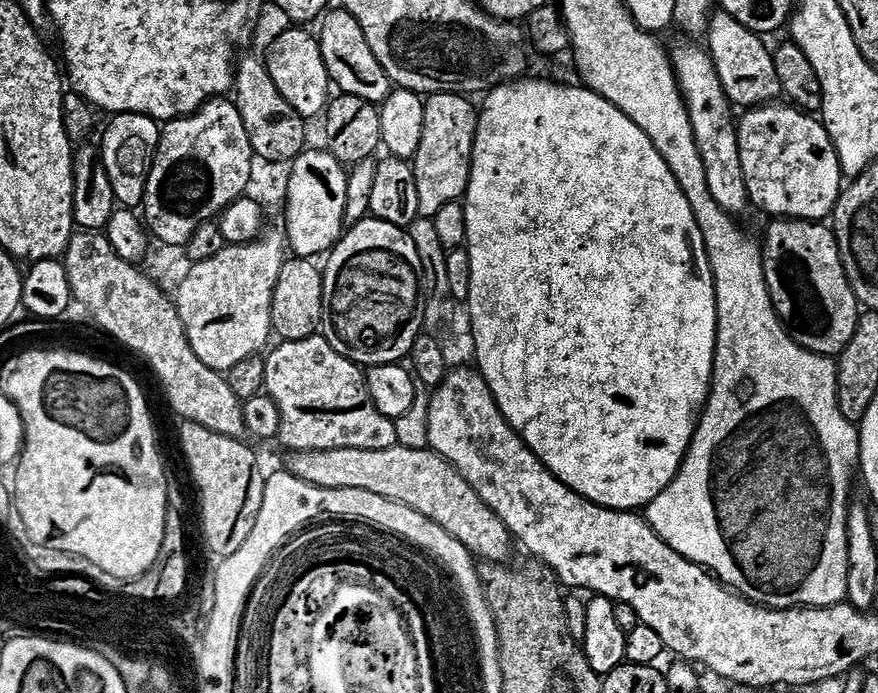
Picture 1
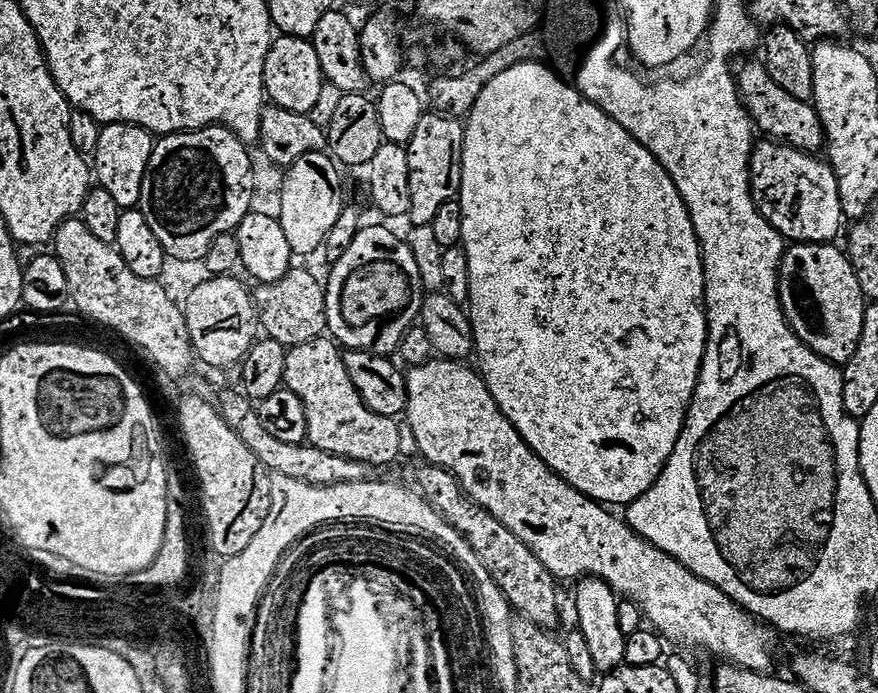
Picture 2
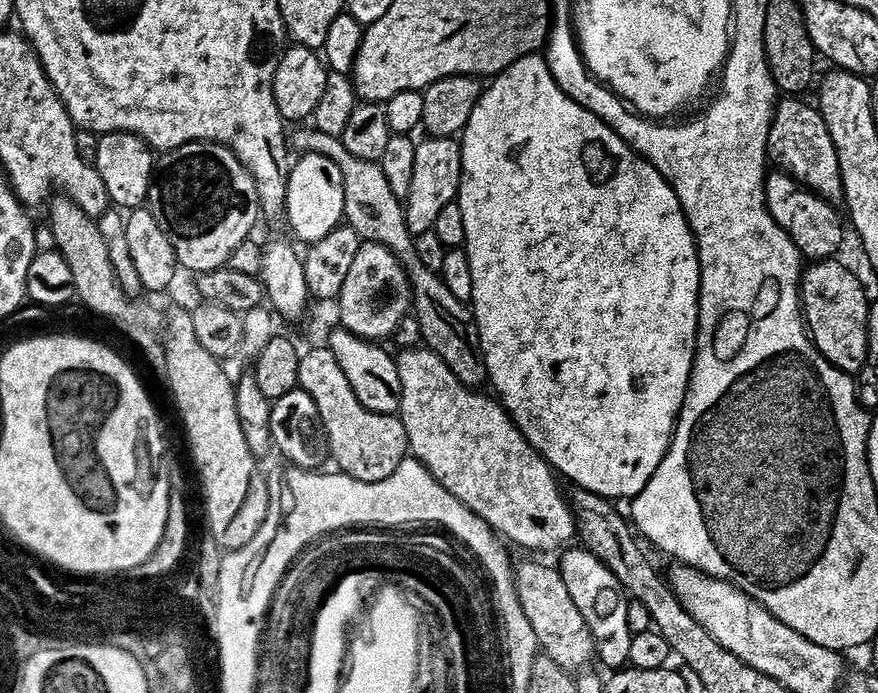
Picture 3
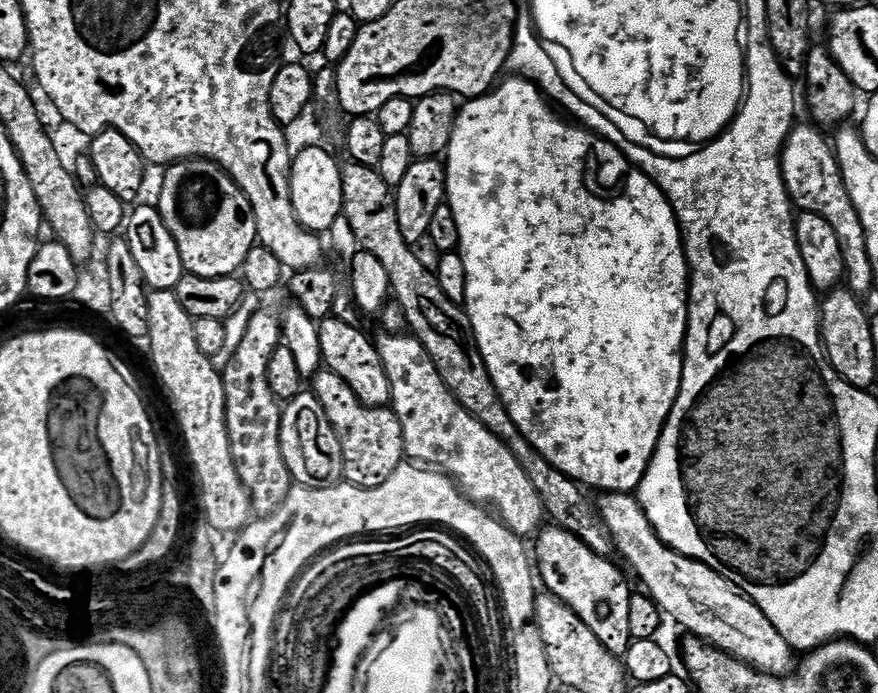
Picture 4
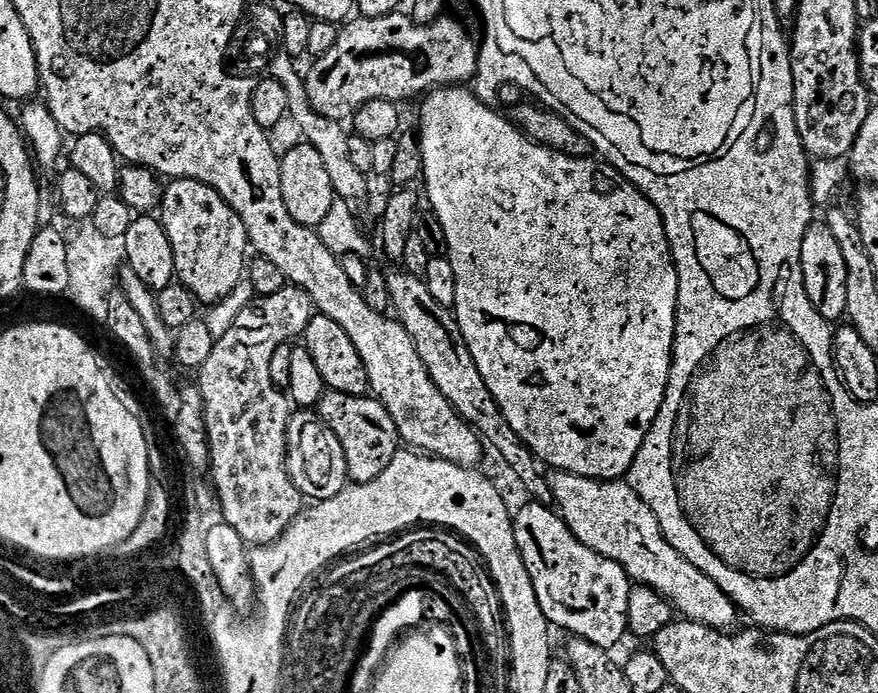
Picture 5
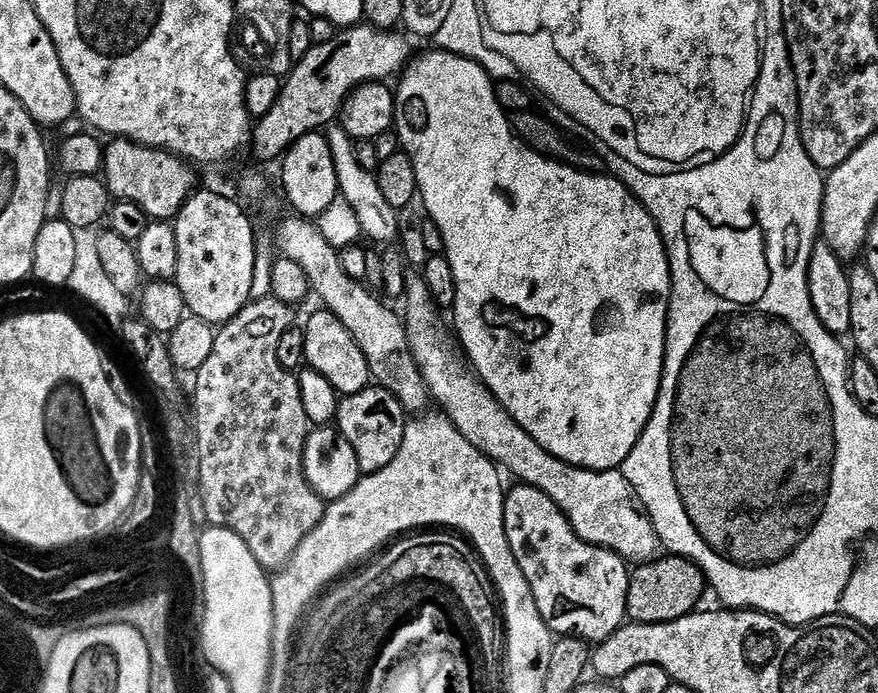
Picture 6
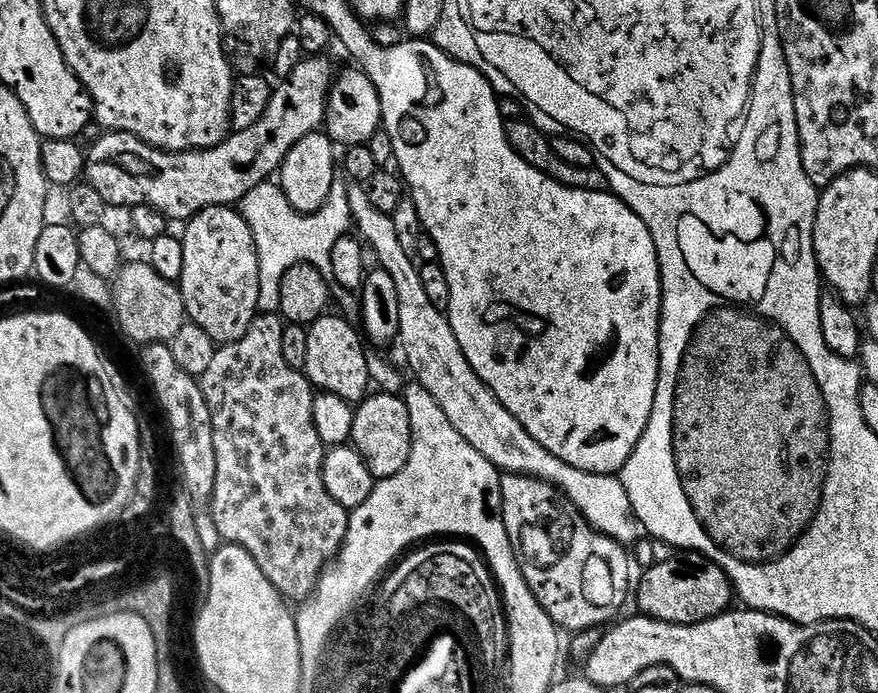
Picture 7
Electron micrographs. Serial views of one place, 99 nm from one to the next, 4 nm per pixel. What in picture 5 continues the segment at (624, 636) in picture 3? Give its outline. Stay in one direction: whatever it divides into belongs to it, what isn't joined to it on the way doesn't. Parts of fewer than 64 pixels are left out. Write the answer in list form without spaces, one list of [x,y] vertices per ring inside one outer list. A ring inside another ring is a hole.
[[[528,502],[528,505],[526,505],[520,513],[518,511],[515,513],[512,529],[514,530],[514,538],[518,542],[518,550],[522,554],[522,562],[530,574],[530,582],[534,582],[534,594],[538,598],[538,606],[542,606],[542,614],[548,619],[549,625],[556,627],[557,624],[558,627],[565,628],[566,631],[572,632],[568,634],[571,634],[573,637],[589,640],[592,644],[596,644],[602,649],[612,650],[612,647],[614,647],[623,636],[626,636],[628,632],[628,593],[630,591],[630,581],[626,573],[624,573],[624,567],[618,562],[607,560],[604,556],[599,556],[597,552],[585,546],[568,528],[568,523],[564,521],[563,515],[561,515],[559,511],[553,510],[549,505]]]

